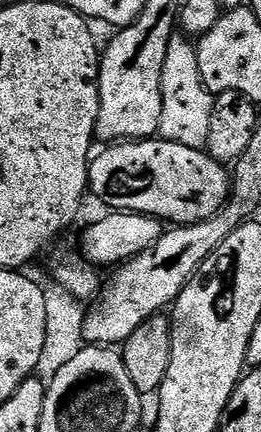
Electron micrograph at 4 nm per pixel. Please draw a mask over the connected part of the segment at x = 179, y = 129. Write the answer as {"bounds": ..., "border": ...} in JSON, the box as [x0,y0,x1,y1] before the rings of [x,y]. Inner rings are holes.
{"bounds":[158,35,215,150],"border":[[[175,35],[170,38],[168,55],[164,55],[160,91],[162,92],[162,110],[158,133],[161,140],[205,150],[208,143],[208,127],[212,127],[215,94],[211,93],[202,82],[198,51],[195,42],[189,36]]]}

